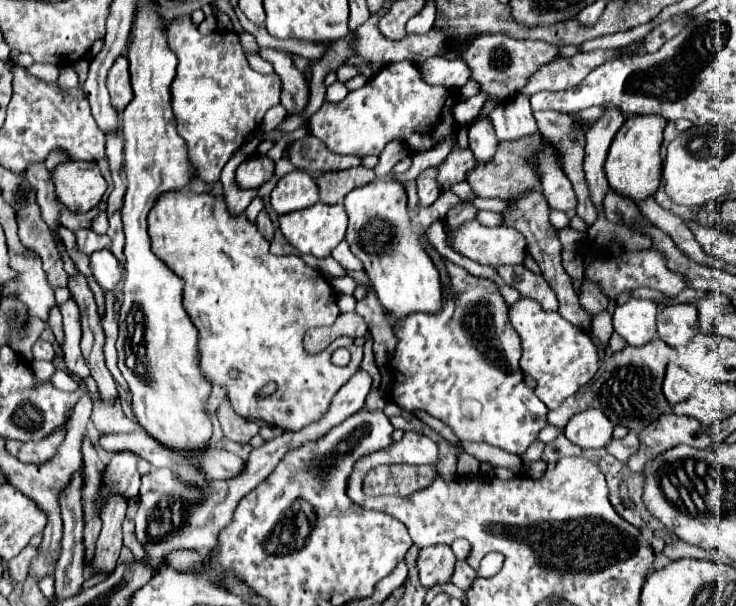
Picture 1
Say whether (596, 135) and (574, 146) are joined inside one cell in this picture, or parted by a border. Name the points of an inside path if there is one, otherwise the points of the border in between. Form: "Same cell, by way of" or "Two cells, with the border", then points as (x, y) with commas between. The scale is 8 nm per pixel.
Two cells, with the border (585, 132), (585, 157), (583, 162), (584, 179), (588, 186), (590, 199), (593, 201), (594, 207), (598, 211)

